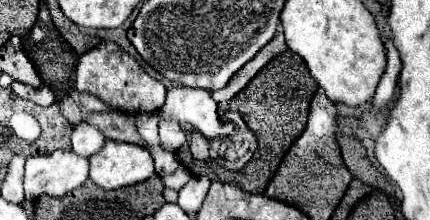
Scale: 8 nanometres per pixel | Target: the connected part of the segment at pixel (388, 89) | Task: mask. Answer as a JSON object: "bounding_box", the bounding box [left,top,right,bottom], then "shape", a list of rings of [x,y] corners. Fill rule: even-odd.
{"bounding_box":[374,41,400,107],"shape":[[[386,41],[386,53],[388,53],[388,65],[386,71],[378,83],[376,89],[376,97],[374,97],[374,107],[386,107],[396,91],[396,81],[398,81],[398,73],[400,73],[400,57],[398,51],[394,49],[392,41]]]}

